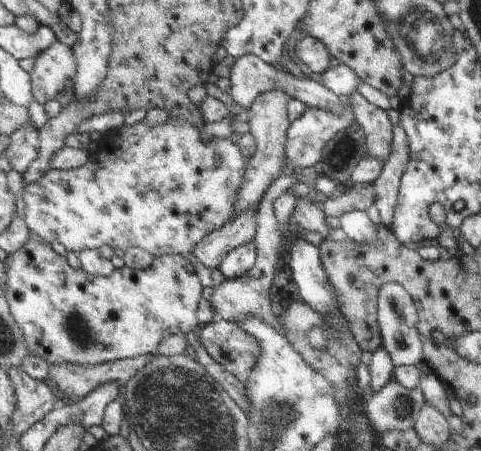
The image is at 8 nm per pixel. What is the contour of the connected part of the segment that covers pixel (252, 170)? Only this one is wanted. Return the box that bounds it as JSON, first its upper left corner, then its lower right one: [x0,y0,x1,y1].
[233,89,291,217]

